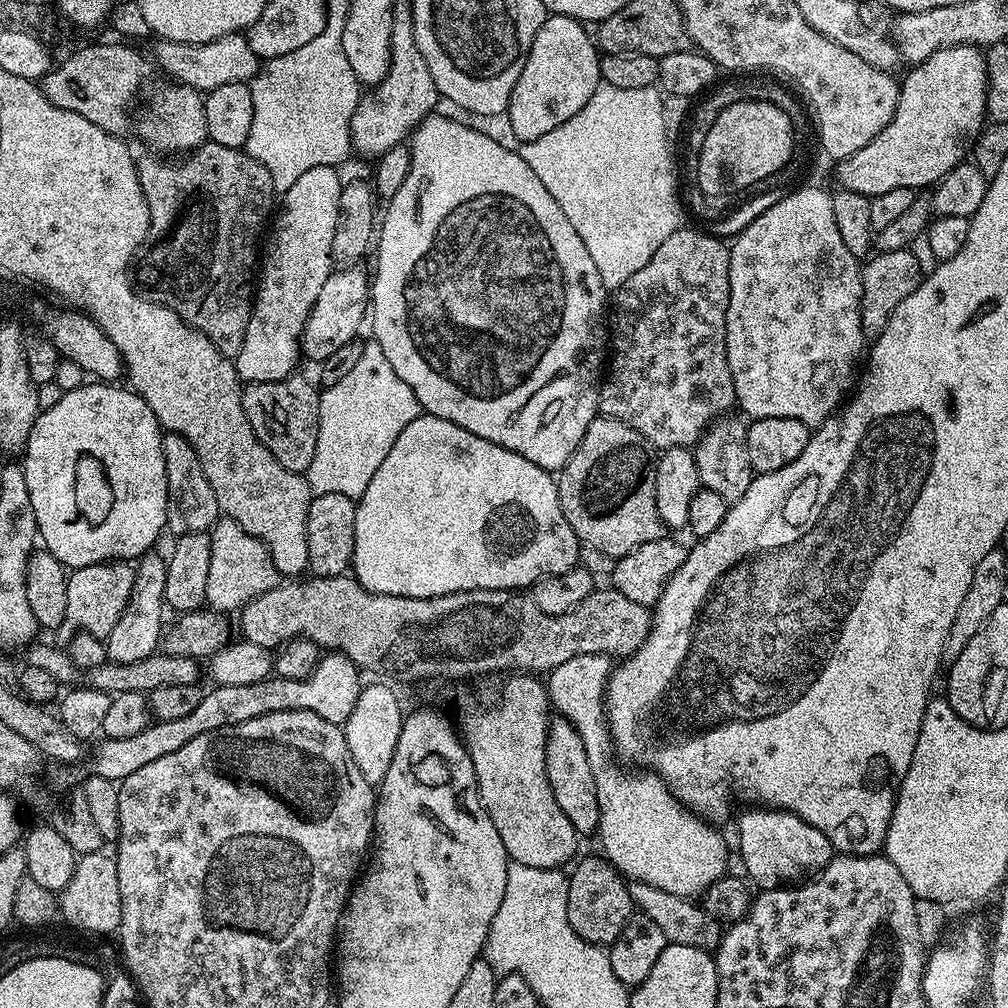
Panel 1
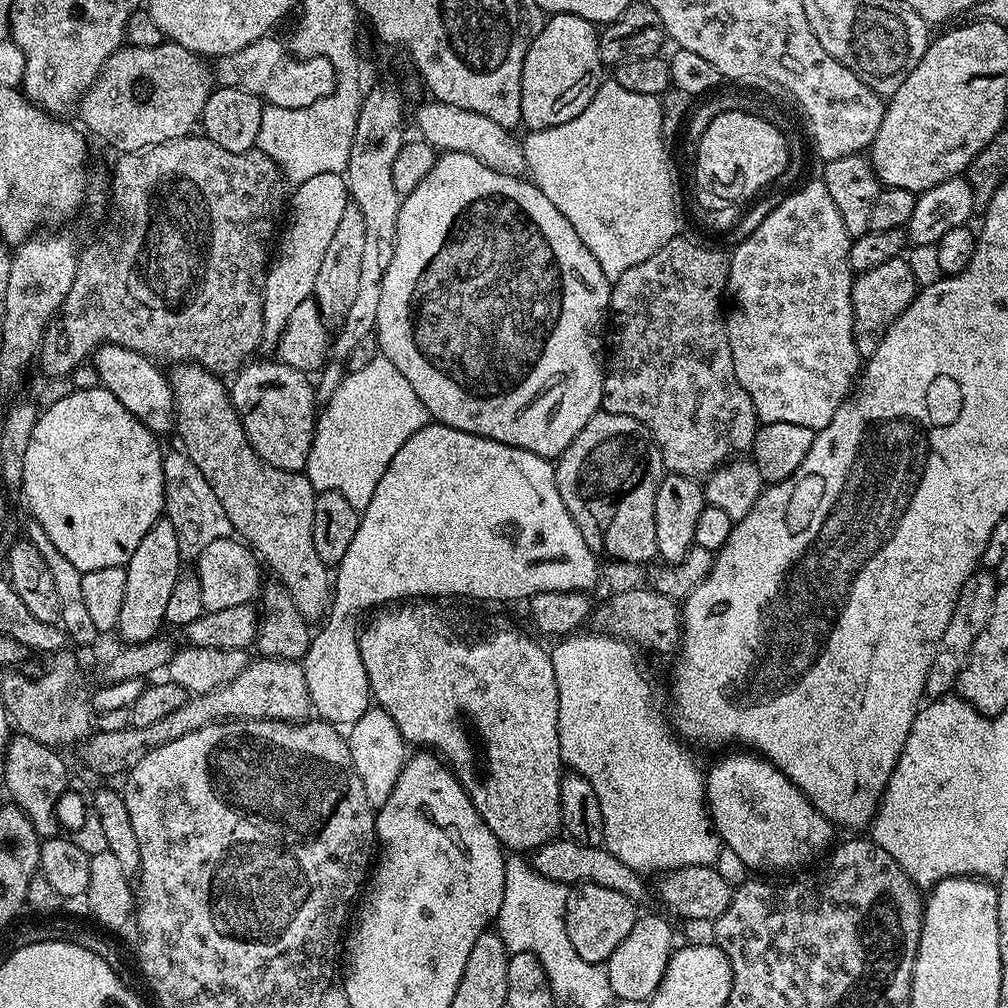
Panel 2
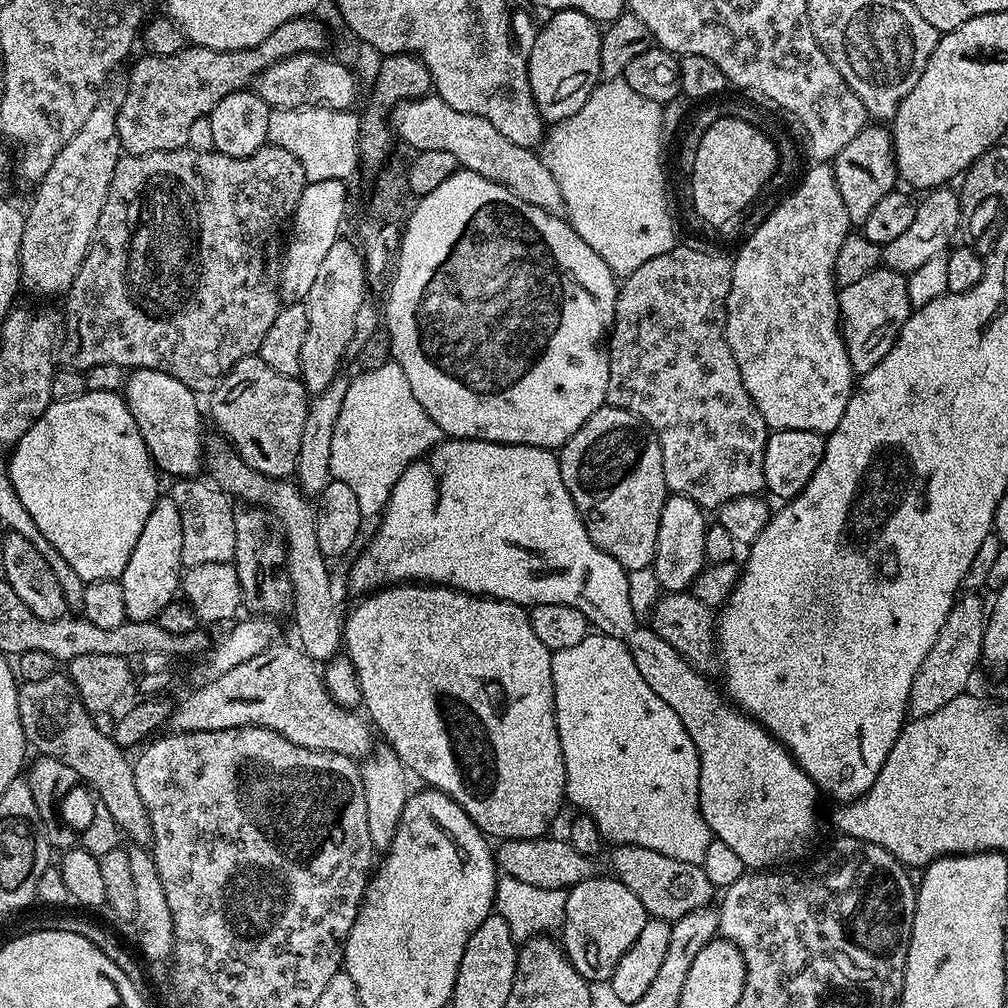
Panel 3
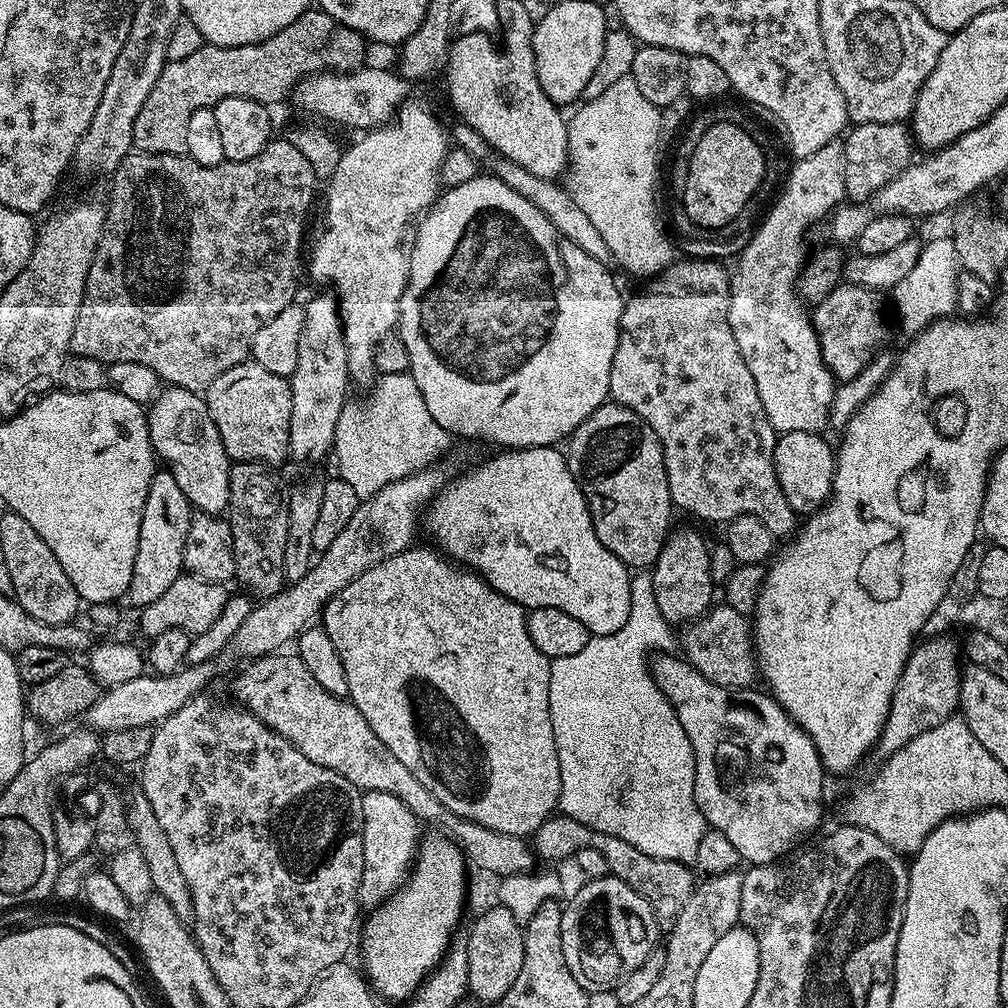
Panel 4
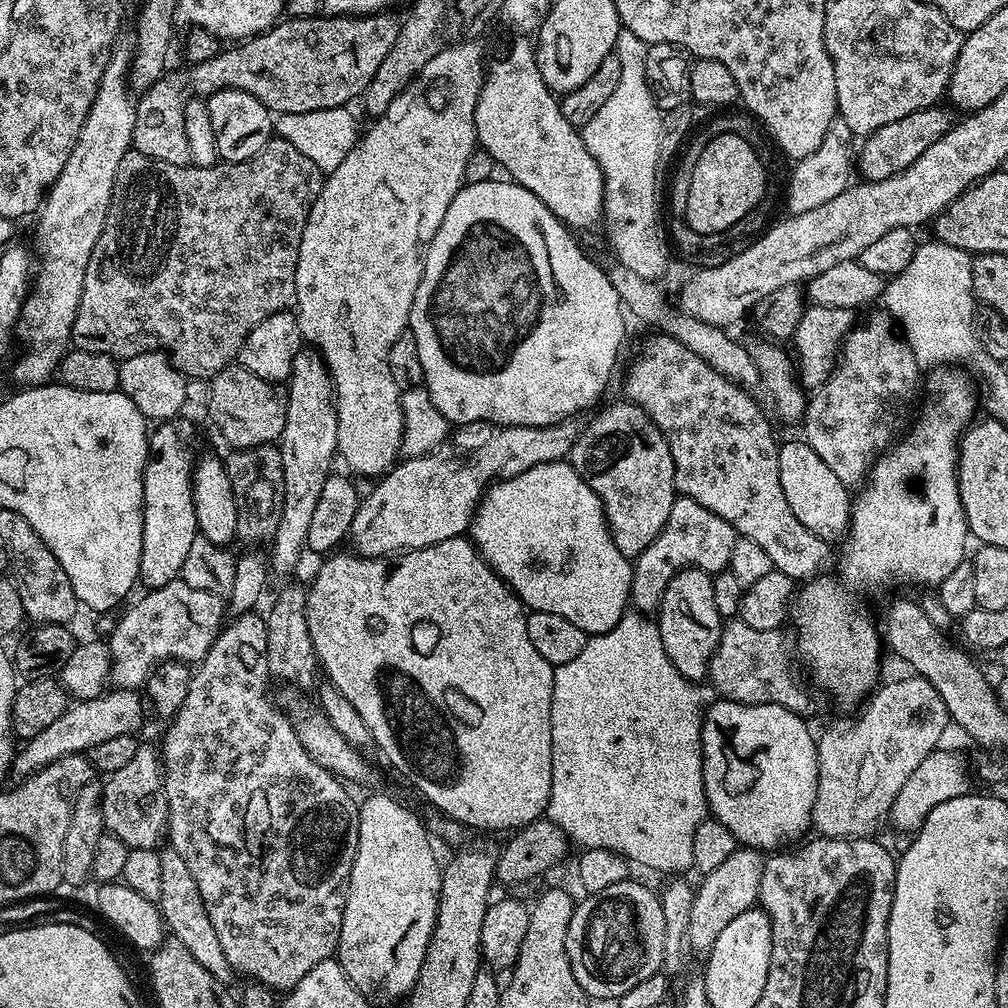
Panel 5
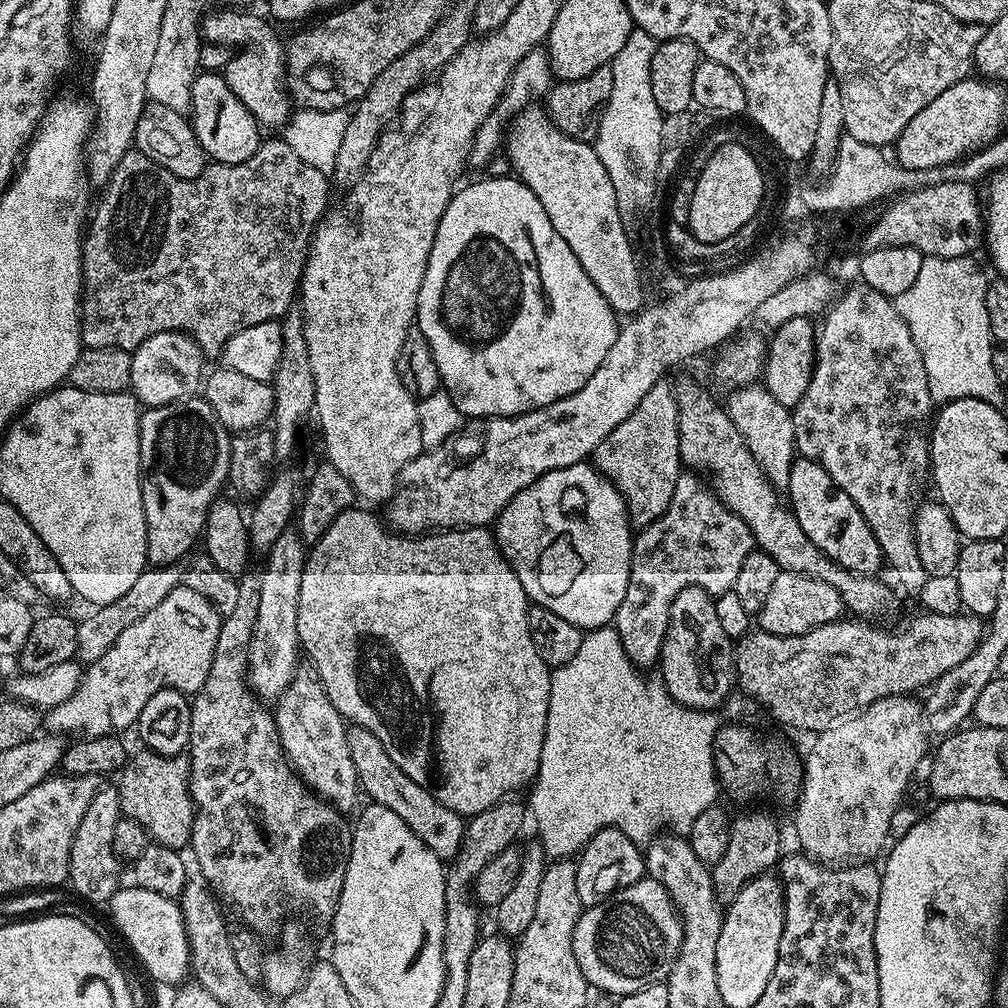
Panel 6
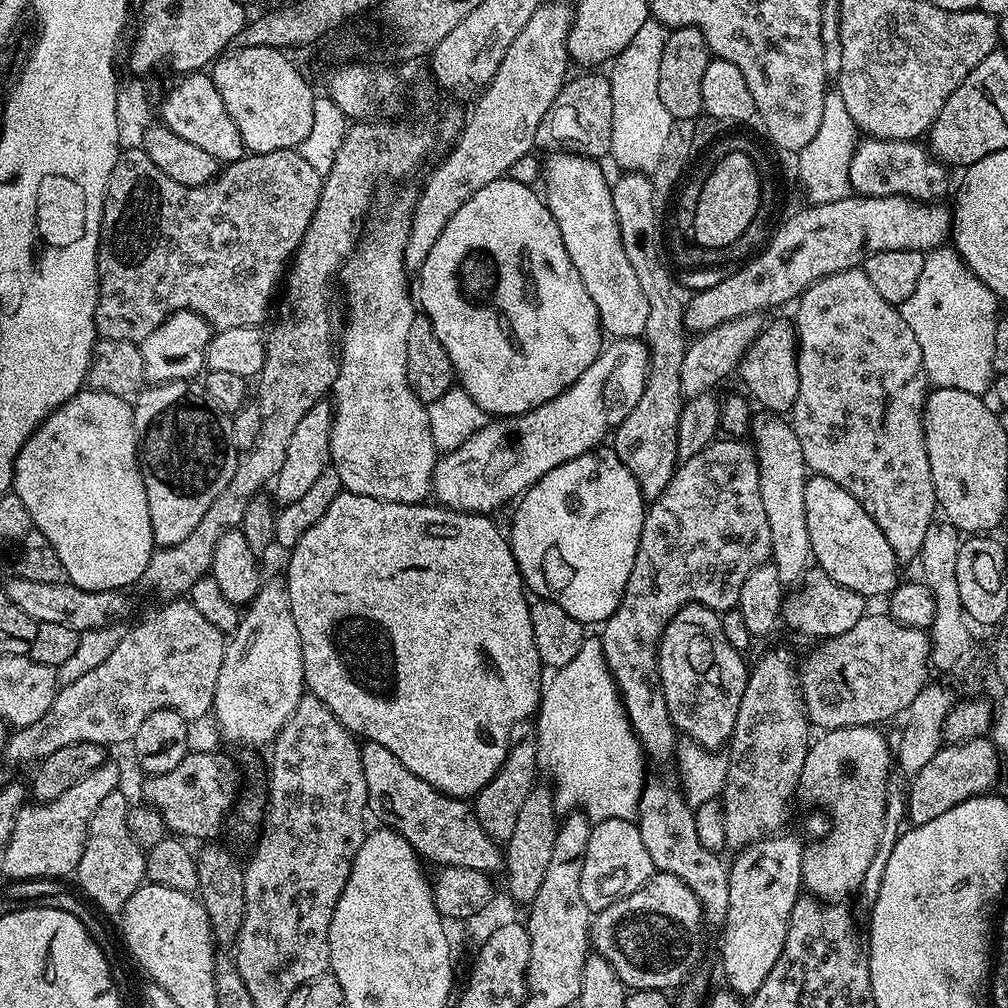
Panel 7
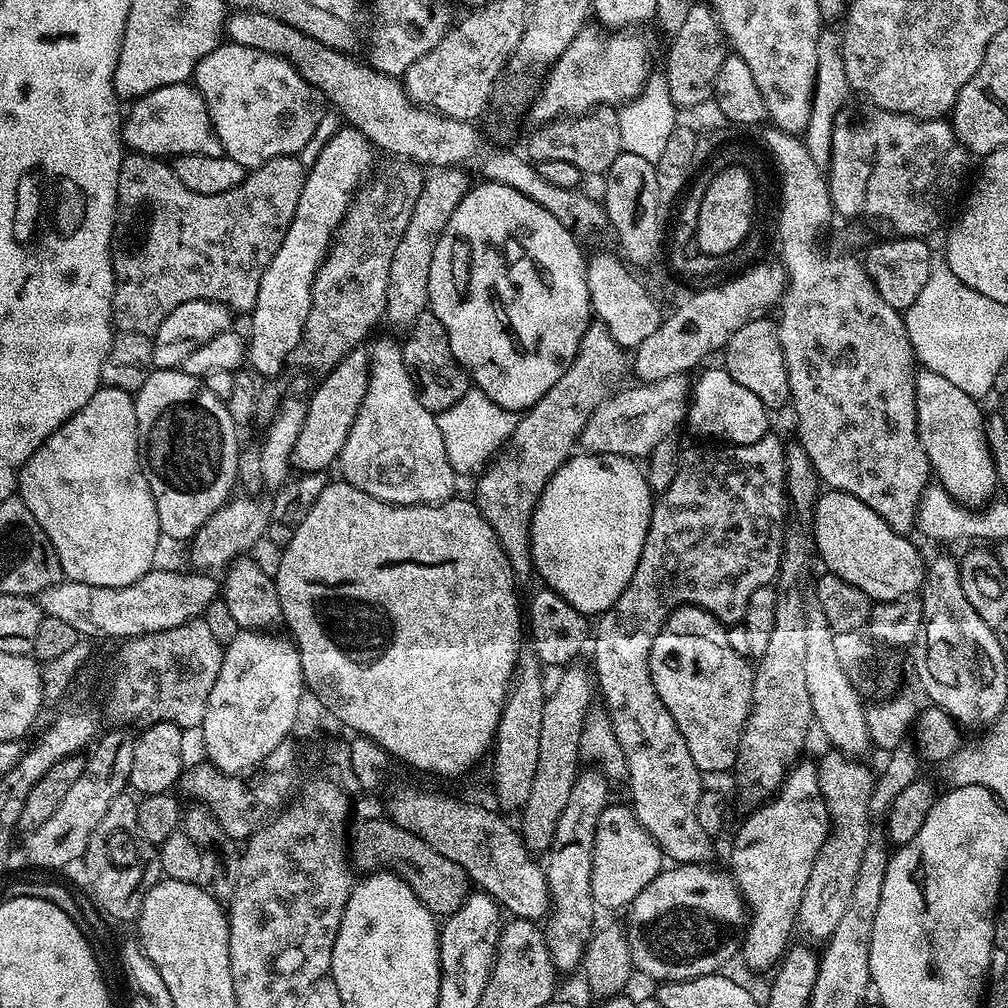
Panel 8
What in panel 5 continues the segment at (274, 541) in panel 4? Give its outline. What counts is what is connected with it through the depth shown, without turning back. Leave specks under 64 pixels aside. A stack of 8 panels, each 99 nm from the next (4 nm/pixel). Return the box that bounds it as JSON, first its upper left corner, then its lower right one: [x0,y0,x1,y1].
[224,444,284,546]

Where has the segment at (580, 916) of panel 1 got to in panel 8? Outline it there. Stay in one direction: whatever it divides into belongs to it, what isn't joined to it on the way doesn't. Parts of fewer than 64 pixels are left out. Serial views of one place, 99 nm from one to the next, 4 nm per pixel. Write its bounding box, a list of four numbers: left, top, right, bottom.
[626,864,746,982]

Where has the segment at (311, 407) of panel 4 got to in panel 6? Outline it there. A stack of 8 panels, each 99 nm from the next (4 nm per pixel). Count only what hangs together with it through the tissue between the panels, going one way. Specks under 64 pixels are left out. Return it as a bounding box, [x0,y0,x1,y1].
[248,530,306,702]

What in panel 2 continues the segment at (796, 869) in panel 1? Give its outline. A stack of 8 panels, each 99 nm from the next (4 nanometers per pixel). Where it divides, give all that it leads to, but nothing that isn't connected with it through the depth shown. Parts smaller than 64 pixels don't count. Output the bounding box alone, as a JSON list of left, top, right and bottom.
[705,753,835,871]

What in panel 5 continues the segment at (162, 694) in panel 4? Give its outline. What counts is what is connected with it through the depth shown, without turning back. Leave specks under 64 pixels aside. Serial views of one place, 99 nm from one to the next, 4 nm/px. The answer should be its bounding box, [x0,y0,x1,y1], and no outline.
[11,688,146,778]

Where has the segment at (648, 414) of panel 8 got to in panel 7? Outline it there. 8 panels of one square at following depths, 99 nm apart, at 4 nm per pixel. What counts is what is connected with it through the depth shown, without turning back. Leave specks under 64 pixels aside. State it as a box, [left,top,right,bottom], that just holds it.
[680,312,765,397]

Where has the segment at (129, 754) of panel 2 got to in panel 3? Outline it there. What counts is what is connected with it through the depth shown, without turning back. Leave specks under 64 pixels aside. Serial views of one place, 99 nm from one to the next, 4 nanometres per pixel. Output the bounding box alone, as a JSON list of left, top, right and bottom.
[171,642,374,758]

